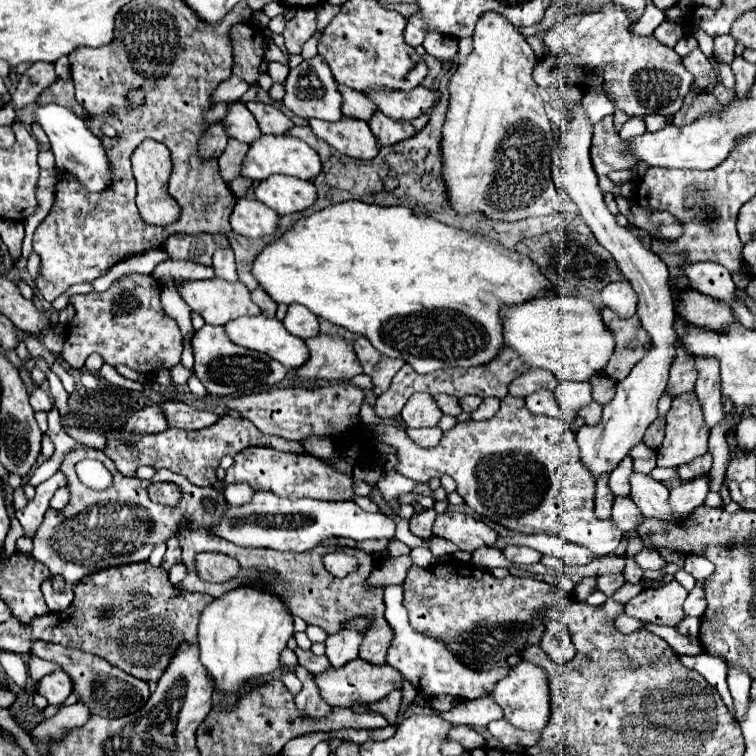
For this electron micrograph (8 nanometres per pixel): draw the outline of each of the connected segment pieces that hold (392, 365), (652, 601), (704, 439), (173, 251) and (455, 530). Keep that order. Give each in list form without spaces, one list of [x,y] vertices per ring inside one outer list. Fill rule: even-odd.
[[[360,336],[354,342],[354,352],[356,352],[356,358],[358,358],[364,374],[368,374],[372,378],[374,396],[384,394],[388,390],[394,374],[406,364],[404,360],[392,360],[380,352],[376,352],[376,348],[372,348],[370,340],[364,336]]]
[[[644,590],[626,604],[626,614],[642,622],[674,626],[684,618],[682,602],[686,596],[656,594],[656,590]]]
[[[696,394],[676,396],[666,414],[664,440],[658,448],[658,466],[680,466],[708,452],[708,434]]]
[[[170,236],[164,250],[172,260],[190,260],[204,266],[212,266],[212,256],[218,248],[228,248],[228,242],[220,236]]]
[[[462,512],[438,514],[434,524],[434,536],[450,540],[466,552],[474,552],[482,546],[494,546],[500,538],[496,530]]]

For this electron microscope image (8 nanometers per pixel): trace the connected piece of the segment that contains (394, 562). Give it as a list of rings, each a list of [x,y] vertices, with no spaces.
[[[408,556],[390,558],[370,572],[366,586],[368,588],[386,588],[386,586],[392,586],[392,584],[402,584],[410,566],[412,566],[412,562],[410,562]]]

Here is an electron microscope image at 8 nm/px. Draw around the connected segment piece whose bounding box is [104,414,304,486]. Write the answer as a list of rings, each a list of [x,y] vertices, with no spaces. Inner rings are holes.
[[[228,414],[220,416],[216,424],[204,428],[204,430],[178,430],[178,428],[168,428],[166,432],[158,434],[148,434],[136,444],[136,448],[124,444],[116,434],[108,434],[108,442],[104,448],[104,454],[116,464],[117,470],[124,476],[132,476],[141,466],[154,466],[158,468],[168,468],[172,472],[178,472],[186,476],[192,484],[196,486],[214,486],[216,478],[216,468],[220,466],[222,456],[230,454],[234,456],[236,452],[248,448],[248,446],[270,446],[276,450],[290,450],[290,452],[304,452],[300,442],[290,442],[280,436],[270,436],[260,432],[250,420],[236,420]]]

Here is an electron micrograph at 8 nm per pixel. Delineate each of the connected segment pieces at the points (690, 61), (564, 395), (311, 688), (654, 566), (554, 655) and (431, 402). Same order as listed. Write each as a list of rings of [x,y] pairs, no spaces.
[[[694,48],[688,56],[684,56],[682,64],[694,76],[692,94],[706,94],[714,90],[718,84],[718,72],[714,64],[700,52],[700,48]]]
[[[560,382],[556,388],[556,400],[562,410],[578,410],[592,402],[592,390],[588,382]]]
[[[296,666],[296,676],[300,678],[300,682],[304,686],[302,692],[296,696],[296,706],[300,708],[300,714],[304,718],[314,720],[314,722],[320,720],[320,718],[326,718],[334,708],[320,698],[320,692],[316,690],[316,684],[312,680],[312,674],[306,668]]]
[[[642,548],[636,558],[634,558],[642,568],[650,568],[650,570],[658,570],[664,566],[664,560],[660,558],[660,554],[656,550],[650,550],[650,548]]]
[[[556,620],[546,622],[546,630],[540,640],[540,646],[558,664],[566,664],[576,654],[568,628],[564,628],[564,624],[560,624]]]
[[[424,392],[424,394],[416,394],[410,398],[410,402],[404,406],[402,416],[408,426],[422,428],[422,426],[436,426],[442,418],[442,412],[434,396]]]

